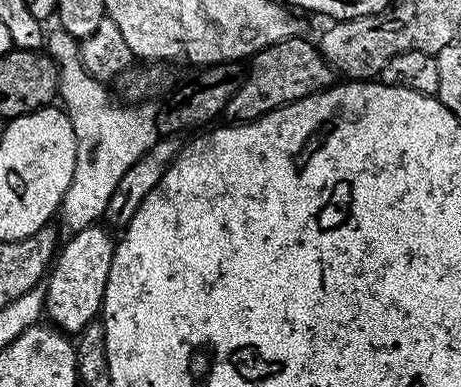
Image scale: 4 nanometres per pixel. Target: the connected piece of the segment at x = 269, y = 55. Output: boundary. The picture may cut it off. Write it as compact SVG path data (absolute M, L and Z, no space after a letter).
M306 37L286 38L277 44L267 46L257 52L246 67L241 88L229 100L225 114L232 123L252 122L254 118L265 116L282 106L293 104L305 96L313 96L336 85L337 75L319 52L314 41L306 42Z

